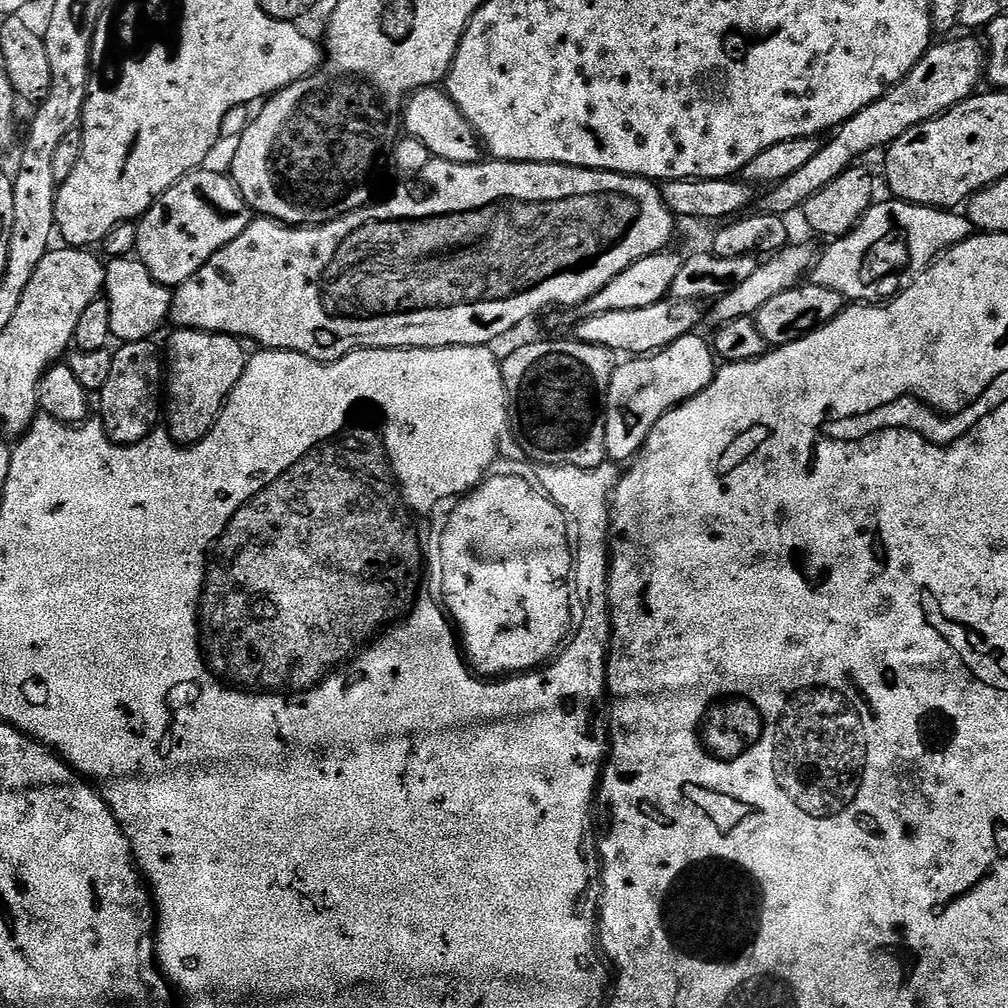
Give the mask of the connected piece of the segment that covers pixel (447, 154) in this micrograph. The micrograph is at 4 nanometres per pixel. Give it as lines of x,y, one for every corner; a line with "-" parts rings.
443,87
420,88
408,97
402,113
402,128
413,136
428,153
438,160
449,160
455,164
479,164
482,160
482,145
476,131
466,122
464,115

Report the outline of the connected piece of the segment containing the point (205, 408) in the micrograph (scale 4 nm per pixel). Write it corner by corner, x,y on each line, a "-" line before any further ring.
181,328
173,333
168,340
168,356
166,352
166,431
177,444
187,446
196,444
212,429
229,394
238,386
238,378
242,378
248,356
244,352
245,345
234,336
199,332
193,328

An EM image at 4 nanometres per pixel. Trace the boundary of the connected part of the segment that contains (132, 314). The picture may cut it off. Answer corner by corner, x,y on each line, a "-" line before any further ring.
112,258
107,261
103,295
109,306
111,335
125,344
152,340
164,320
166,324
169,319
172,292
158,283
138,258

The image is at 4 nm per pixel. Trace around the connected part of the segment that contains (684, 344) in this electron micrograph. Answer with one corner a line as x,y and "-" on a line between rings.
700,334
683,336
674,341
670,346
660,349
639,358
628,358
623,361
625,364
617,363
612,369
608,397
604,400
604,429
606,430
607,459
612,462
628,462
635,457
636,453
646,442
650,430
665,416
672,408
679,404
685,404
690,398
702,394
706,386
715,380
718,371
718,357
712,351
711,343
704,340

